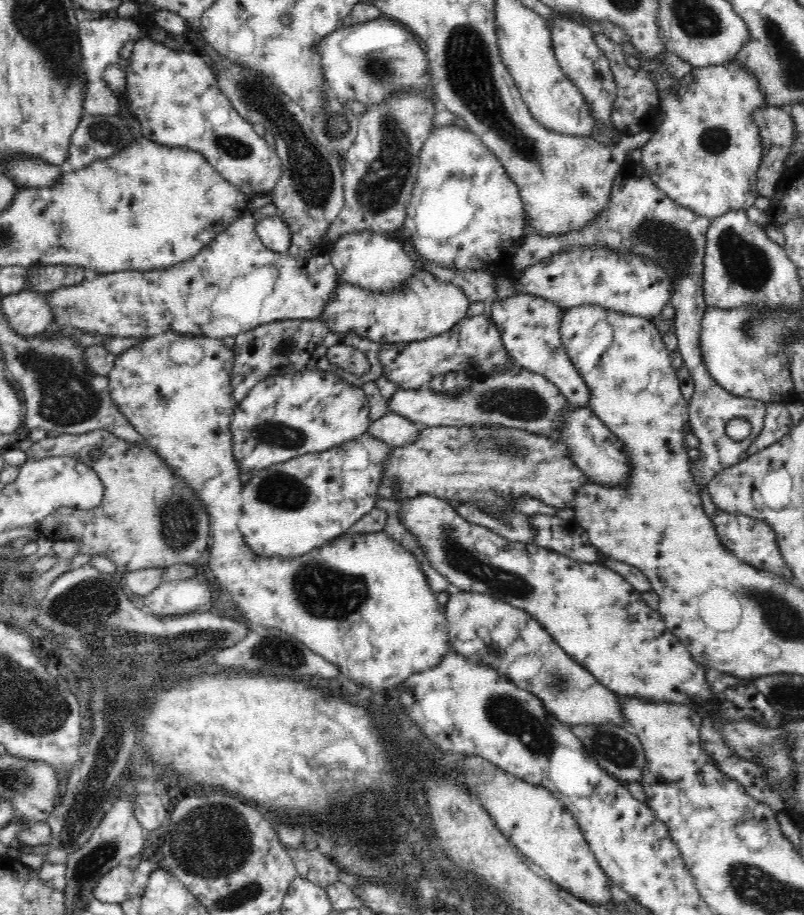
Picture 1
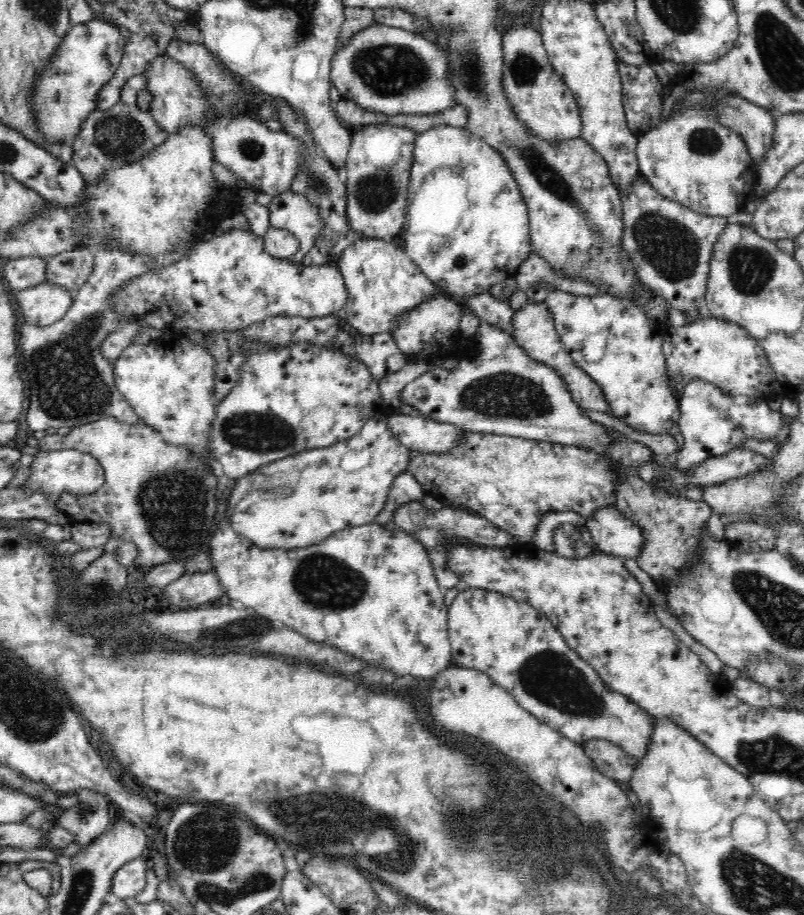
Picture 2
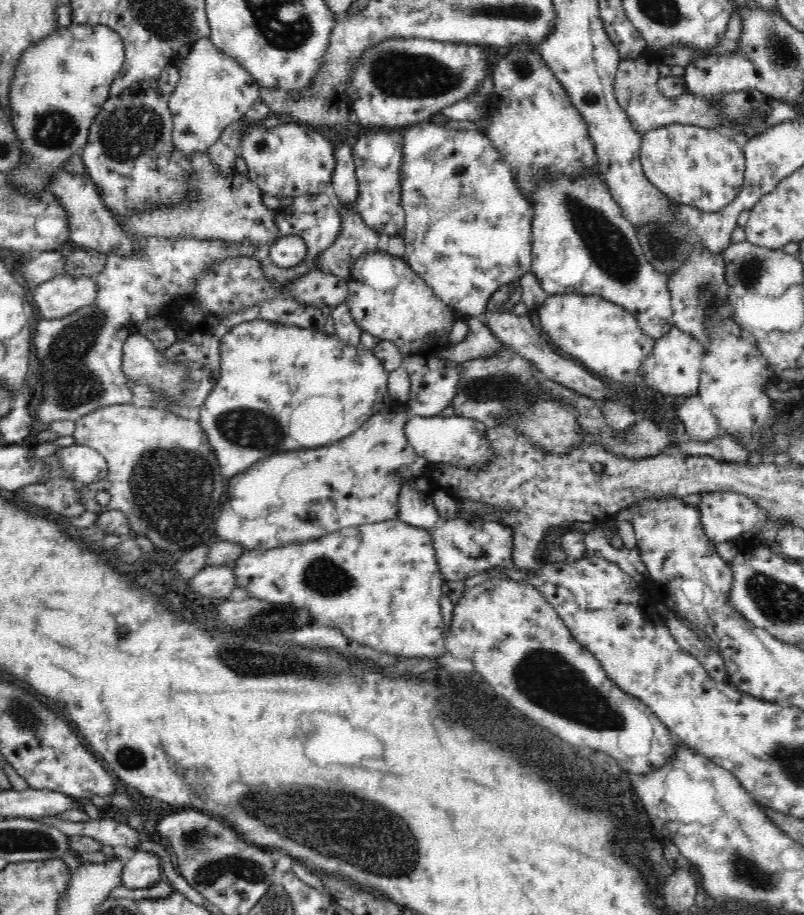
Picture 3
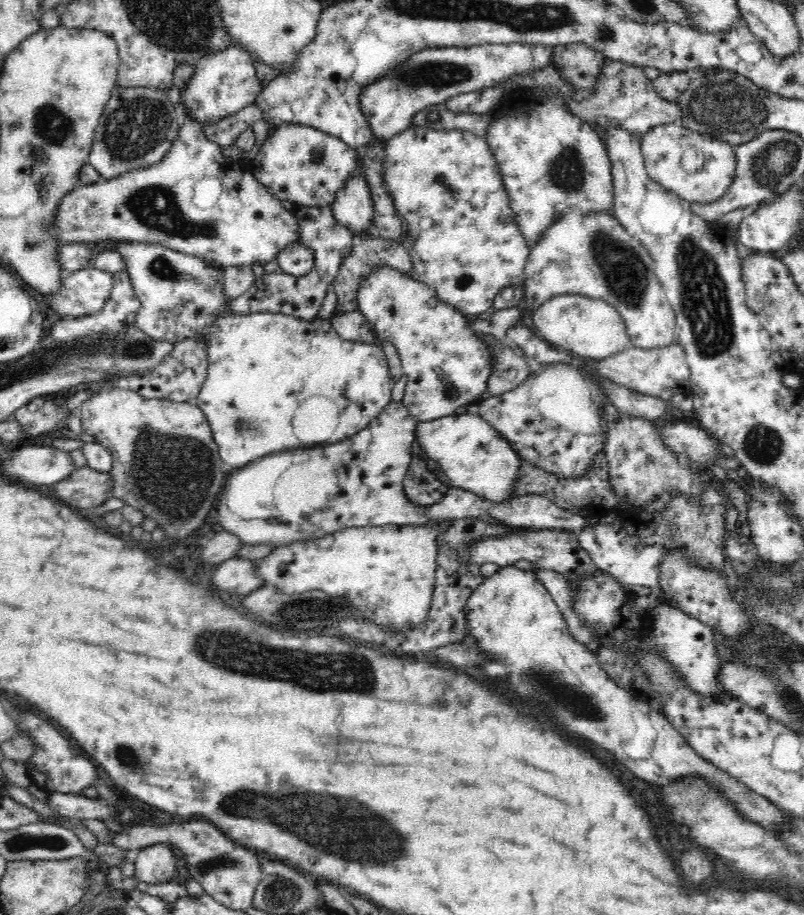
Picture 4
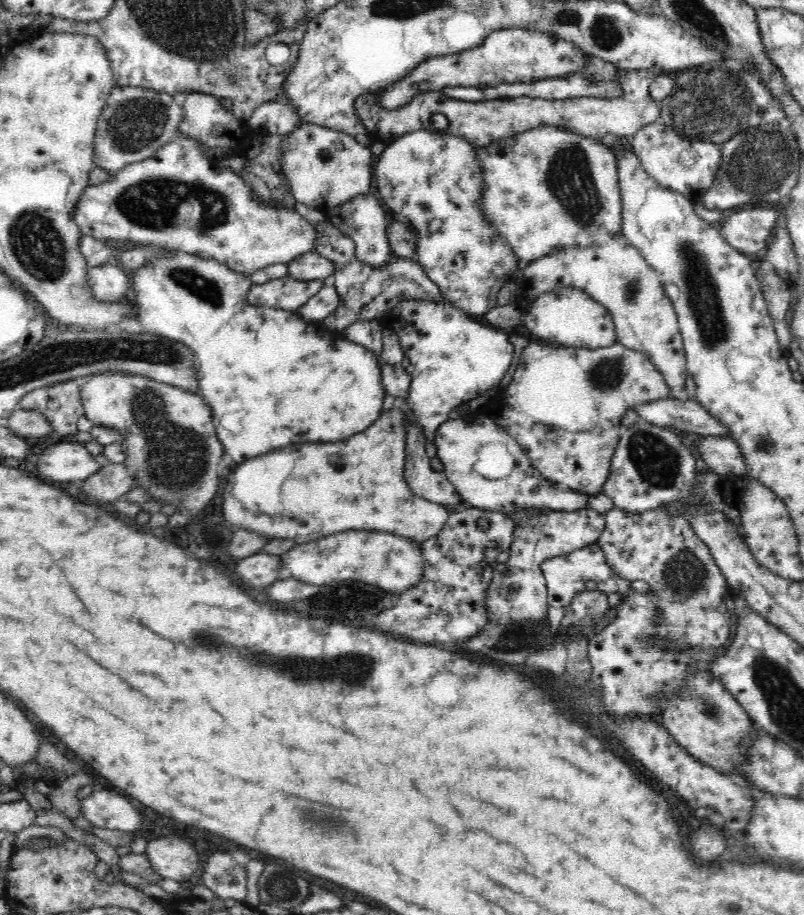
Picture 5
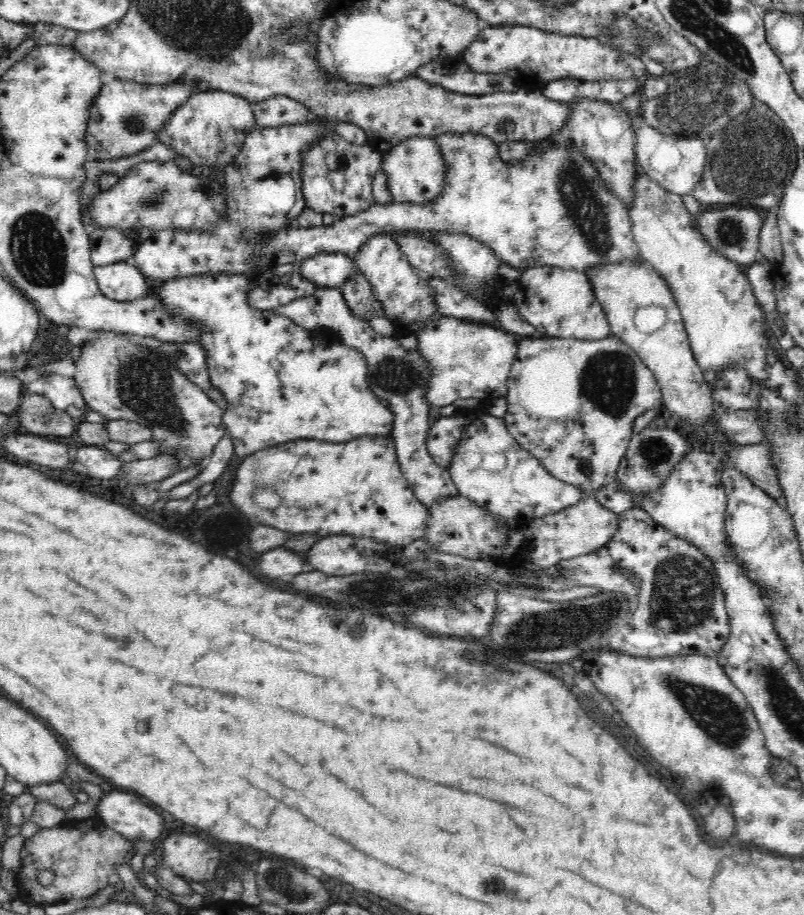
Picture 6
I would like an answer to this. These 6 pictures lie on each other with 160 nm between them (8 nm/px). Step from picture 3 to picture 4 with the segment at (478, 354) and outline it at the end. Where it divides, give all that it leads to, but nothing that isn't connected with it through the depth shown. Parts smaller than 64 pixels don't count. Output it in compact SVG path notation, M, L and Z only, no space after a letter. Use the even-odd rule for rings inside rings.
M480 334L481 339L487 344L493 358L493 367L488 377L487 392L490 396L501 395L503 392L514 390L522 384L530 374L528 362L512 342L500 339L491 334Z

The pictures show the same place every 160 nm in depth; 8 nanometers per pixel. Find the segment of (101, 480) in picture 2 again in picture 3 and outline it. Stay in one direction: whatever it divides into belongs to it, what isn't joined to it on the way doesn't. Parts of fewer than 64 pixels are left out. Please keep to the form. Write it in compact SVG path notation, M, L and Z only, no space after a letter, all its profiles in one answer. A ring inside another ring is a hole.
M82 444L60 447L55 452L64 476L81 484L104 480L108 472L106 459L93 448Z

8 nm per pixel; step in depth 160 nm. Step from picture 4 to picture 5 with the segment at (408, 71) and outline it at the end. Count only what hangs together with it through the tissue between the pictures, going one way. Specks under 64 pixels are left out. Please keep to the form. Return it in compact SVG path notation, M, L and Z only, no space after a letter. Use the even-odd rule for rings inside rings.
M507 29L491 33L486 41L460 53L429 58L418 64L397 83L376 93L379 104L394 110L410 103L419 93L441 92L449 87L496 87L500 84L530 83L581 71L588 58L576 44L546 35L546 33Z

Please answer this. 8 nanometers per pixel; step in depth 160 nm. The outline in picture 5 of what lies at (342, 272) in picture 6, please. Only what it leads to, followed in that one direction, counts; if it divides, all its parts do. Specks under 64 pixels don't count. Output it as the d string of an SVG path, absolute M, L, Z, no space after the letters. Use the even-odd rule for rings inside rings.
M314 250L305 252L297 259L290 261L287 268L288 274L292 275L292 278L302 281L326 280L326 278L333 278L334 272L336 272L333 262Z

